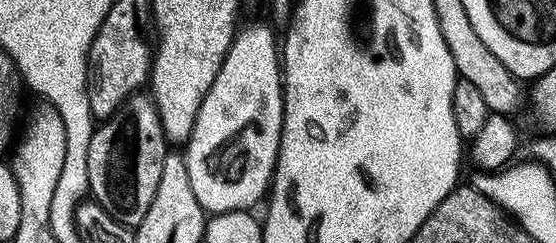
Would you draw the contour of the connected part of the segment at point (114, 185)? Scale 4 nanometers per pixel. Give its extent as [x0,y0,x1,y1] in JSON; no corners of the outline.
[89,94,168,225]

